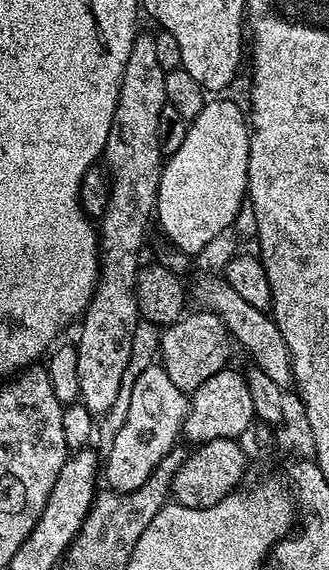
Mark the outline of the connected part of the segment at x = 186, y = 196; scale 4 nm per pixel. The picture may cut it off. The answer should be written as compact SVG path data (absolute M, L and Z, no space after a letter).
M218 96L207 101L206 107L186 127L184 144L179 153L173 155L174 183L163 184L158 189L156 207L156 226L166 233L171 247L177 248L187 256L195 256L205 246L210 246L222 233L233 227L236 216L242 211L248 198L248 156L250 155L250 132L247 115L234 102Z

